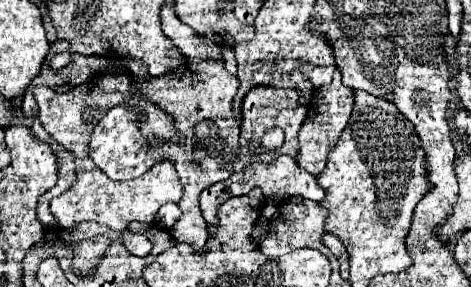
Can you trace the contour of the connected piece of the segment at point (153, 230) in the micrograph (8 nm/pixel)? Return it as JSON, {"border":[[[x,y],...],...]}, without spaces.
{"border":[[[131,222],[127,228],[129,228],[133,233],[143,234],[145,238],[149,238],[149,240],[151,240],[153,250],[151,250],[151,254],[149,254],[149,256],[157,256],[159,252],[163,252],[165,248],[171,248],[171,246],[175,244],[175,240],[173,240],[171,232],[169,232],[169,230],[165,230],[165,228],[159,228],[159,226],[155,226],[155,224]]]}

